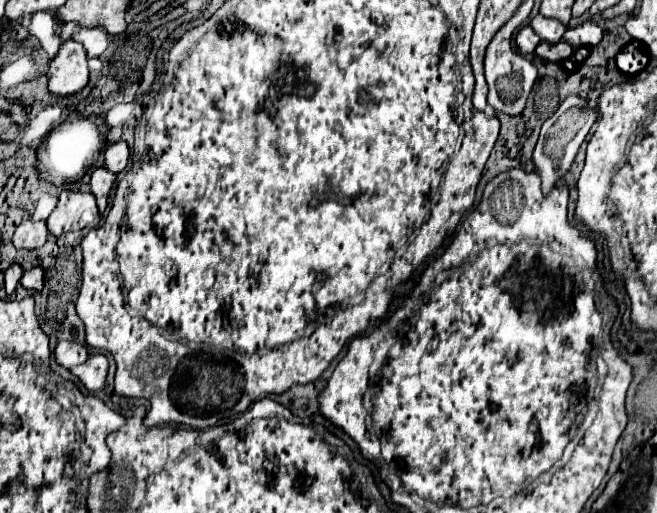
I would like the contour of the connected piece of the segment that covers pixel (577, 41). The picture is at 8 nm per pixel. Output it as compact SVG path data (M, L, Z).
M584 22L576 28L568 28L564 34L564 42L568 42L570 46L578 48L578 46L594 46L602 40L602 28L594 22Z

